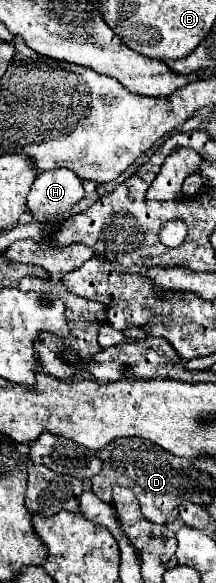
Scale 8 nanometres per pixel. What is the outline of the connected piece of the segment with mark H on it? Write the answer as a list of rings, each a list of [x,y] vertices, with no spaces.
[[[57,169],[37,175],[29,195],[27,211],[33,223],[45,225],[45,235],[57,231],[59,223],[65,221],[75,203],[83,199],[83,185],[73,171]]]

